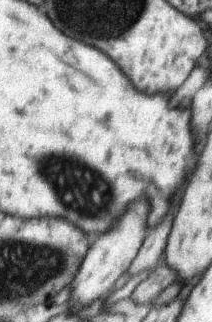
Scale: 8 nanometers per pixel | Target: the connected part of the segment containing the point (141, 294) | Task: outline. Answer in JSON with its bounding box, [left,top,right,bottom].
[130,263,179,305]

